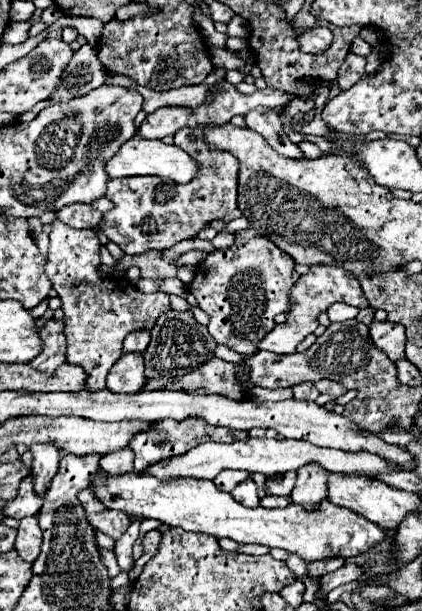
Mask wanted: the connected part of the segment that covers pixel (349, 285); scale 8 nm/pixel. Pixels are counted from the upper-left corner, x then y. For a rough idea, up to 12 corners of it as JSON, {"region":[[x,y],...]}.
{"region":[[311,266],[289,292],[287,322],[259,350],[293,354],[335,302],[369,308],[357,278]]}

